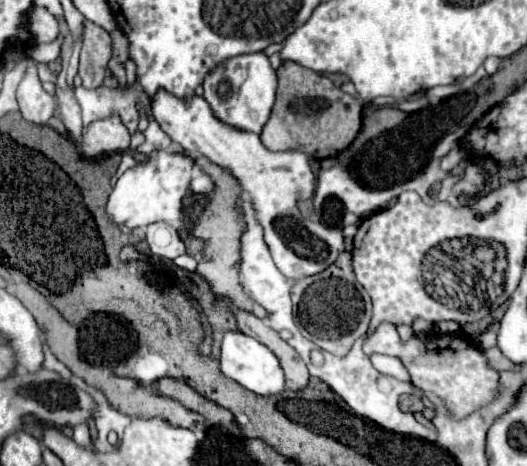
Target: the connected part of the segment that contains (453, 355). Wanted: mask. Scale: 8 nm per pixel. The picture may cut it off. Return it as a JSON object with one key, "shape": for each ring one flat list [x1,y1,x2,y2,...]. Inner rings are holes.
{"shape":[[383,322,375,328,373,334,365,338,363,352,367,356,387,354,399,358,403,366,407,366,411,382,417,388,429,390,443,398,455,418,465,418,465,414,471,414,473,410,477,410,477,406,485,406,493,398,497,398,497,372,489,366,487,356,461,334,447,334,437,338,413,336,403,342,395,326]]}

